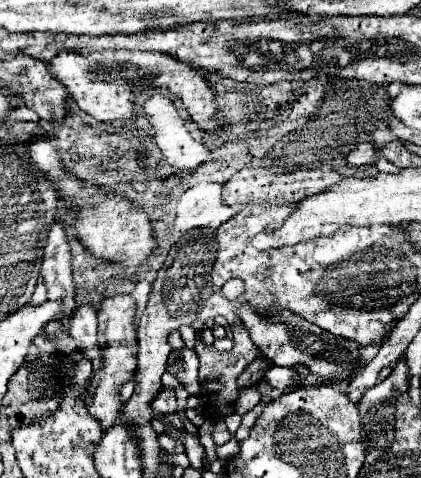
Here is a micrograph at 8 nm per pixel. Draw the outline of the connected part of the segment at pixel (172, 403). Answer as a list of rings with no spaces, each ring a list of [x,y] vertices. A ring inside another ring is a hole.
[[[163,388],[163,390],[159,392],[159,396],[153,400],[153,410],[155,410],[159,416],[175,414],[175,412],[177,412],[175,390],[171,390],[171,388]]]

